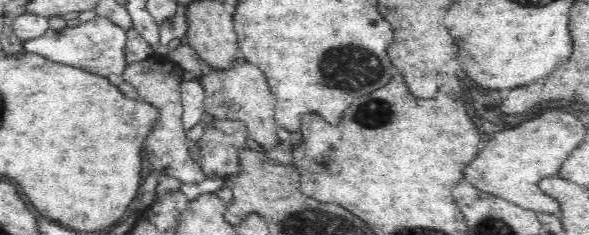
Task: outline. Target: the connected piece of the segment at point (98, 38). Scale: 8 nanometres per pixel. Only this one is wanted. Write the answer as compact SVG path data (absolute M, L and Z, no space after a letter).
M100 16L88 22L81 22L73 28L66 27L59 31L48 29L44 36L24 41L23 48L26 53L36 53L54 62L76 66L85 72L102 77L111 74L123 76L128 65L125 57L126 31Z

